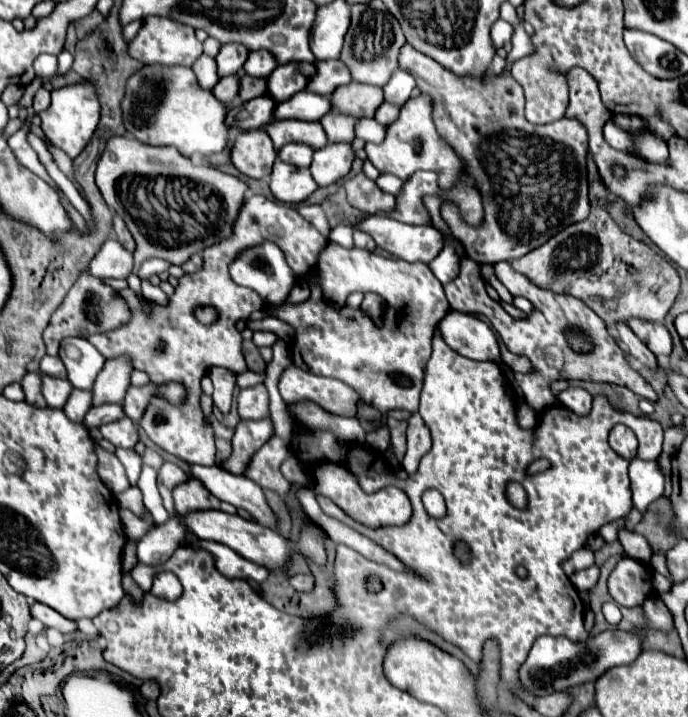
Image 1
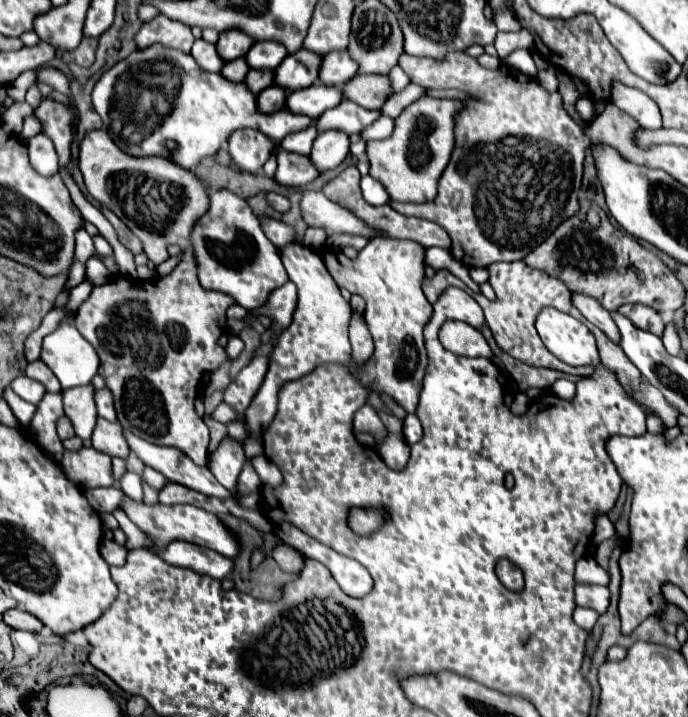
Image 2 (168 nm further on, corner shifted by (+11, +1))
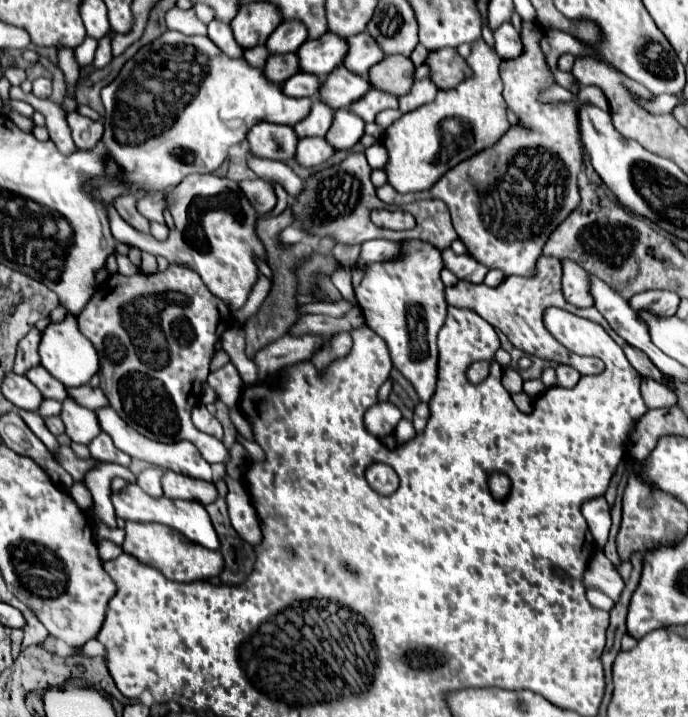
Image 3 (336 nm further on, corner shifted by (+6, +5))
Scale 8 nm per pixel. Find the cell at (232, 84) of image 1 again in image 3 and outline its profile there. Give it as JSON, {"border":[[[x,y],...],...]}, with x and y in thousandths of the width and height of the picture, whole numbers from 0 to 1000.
{"border":[[[371,64],[371,67],[362,67],[353,73],[353,81],[362,86],[362,92],[374,92],[374,95],[385,92],[388,78],[391,78],[391,73],[385,64]]]}

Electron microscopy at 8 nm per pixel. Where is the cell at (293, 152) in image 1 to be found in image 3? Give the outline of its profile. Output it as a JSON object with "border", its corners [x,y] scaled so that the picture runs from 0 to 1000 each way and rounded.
{"border":[[[455,137],[455,151],[452,151],[452,159],[432,170],[426,176],[432,192],[455,192],[455,190],[472,190],[478,176],[484,170],[484,156],[478,148],[472,148],[469,142],[464,142],[461,137]]]}

